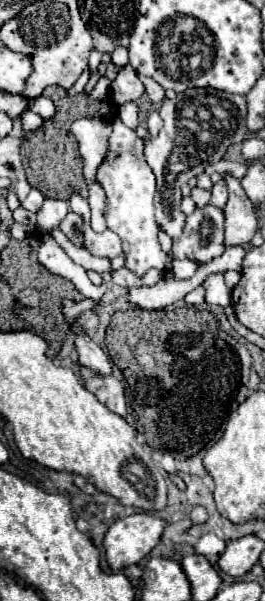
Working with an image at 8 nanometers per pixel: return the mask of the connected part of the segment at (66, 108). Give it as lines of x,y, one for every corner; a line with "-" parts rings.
50,86
44,90
44,96
56,104
56,116
46,120
38,130
30,132
22,142
22,164
26,170
26,178
32,188
38,188
46,198
68,200
72,194
80,194
86,198
88,186
82,176
82,158
78,154
78,144
70,134
70,124
78,118
104,118
112,120
112,104
110,102
94,102
86,92
76,96
66,96
64,88

